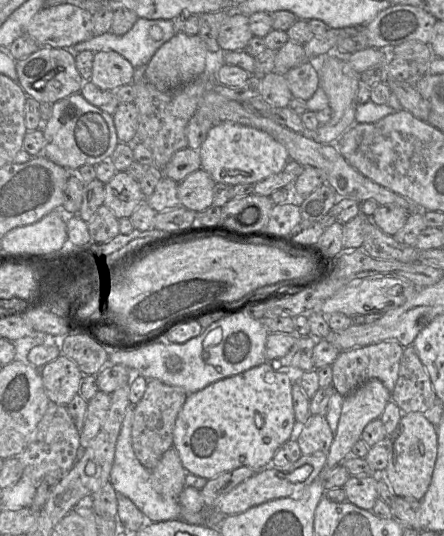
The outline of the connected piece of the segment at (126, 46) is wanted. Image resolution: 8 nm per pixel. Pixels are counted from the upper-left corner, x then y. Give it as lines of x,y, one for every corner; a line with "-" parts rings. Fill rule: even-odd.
138,18
132,28
123,35
115,35
106,32
99,36
80,42
72,47
72,51
80,53
82,51
115,51
127,59
132,66
144,68
154,53
168,40
176,34
173,20
149,20
-
156,26
163,31
162,38
153,39
149,31

